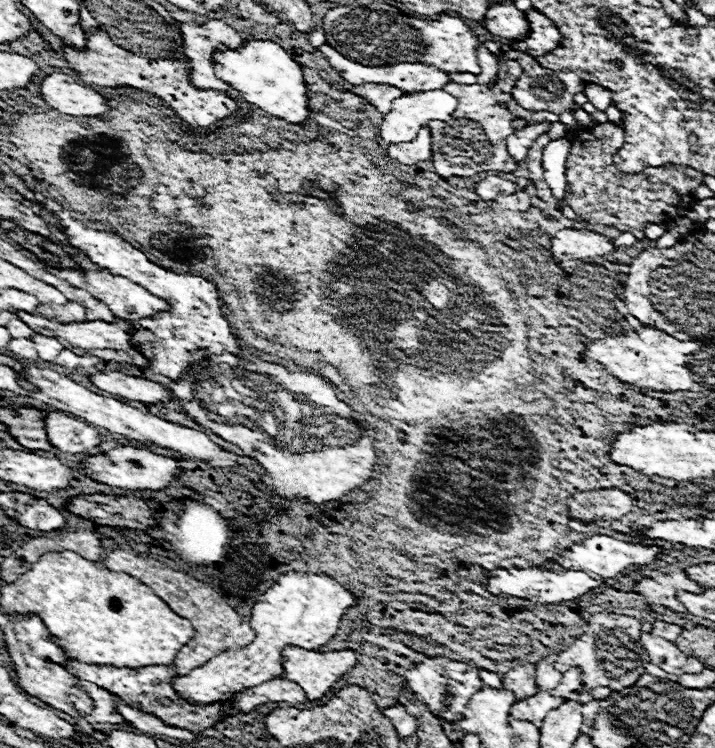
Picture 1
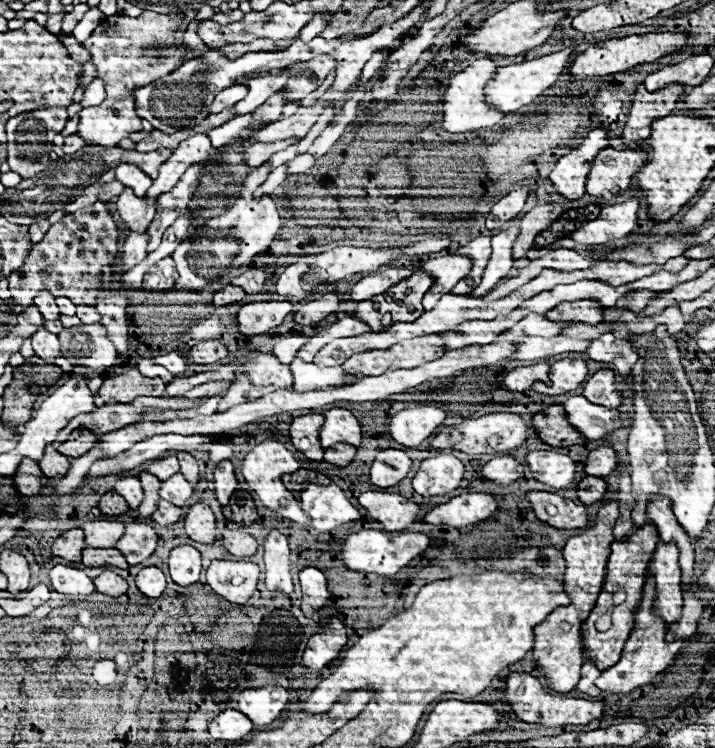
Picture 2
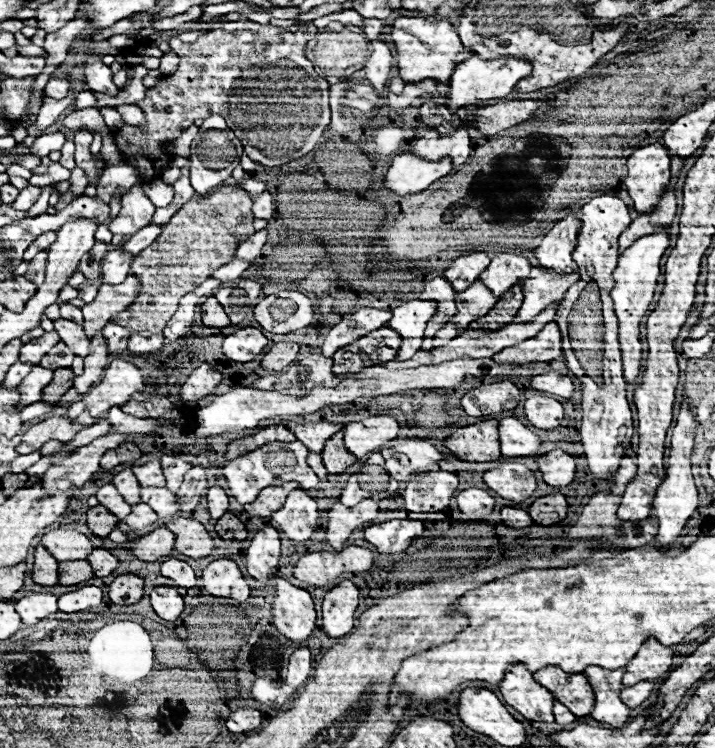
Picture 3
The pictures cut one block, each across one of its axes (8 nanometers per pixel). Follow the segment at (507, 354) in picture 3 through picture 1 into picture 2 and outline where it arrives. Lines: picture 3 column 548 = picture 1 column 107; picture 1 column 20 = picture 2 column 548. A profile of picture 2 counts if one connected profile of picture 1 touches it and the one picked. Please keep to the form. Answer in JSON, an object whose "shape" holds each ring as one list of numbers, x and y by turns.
{"shape":[[576,300,560,304,544,316,552,322,584,322,596,326,602,322,602,306,596,300]]}

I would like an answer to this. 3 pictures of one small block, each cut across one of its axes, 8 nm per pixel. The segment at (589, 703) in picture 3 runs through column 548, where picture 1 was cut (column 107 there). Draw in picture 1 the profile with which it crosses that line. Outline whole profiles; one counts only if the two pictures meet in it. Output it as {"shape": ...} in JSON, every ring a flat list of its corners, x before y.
{"shape":[[68,660,64,666,74,676,80,676,80,680,88,680,88,682,94,682,96,686,100,686,100,688,106,688,108,692,118,696,124,704,128,704,128,706,132,706,140,712,148,712,150,716,156,716,164,724,172,724,174,728,184,728,184,730,190,730,190,732,202,732,206,728,212,728,216,722,220,722,230,712,228,704,214,702,210,706,196,706,196,704,188,704,186,700,182,700,170,684,170,678,178,676,174,668,150,666,150,668,128,670,128,668,114,668,114,666,84,664,84,662,76,662,76,660]]}

